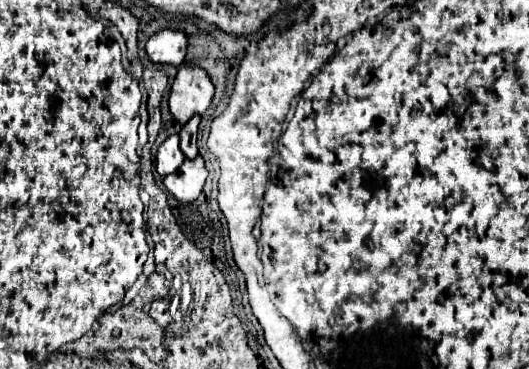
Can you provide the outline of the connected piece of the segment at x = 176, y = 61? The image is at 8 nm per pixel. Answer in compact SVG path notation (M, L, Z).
M159 31L149 37L145 45L147 57L155 65L173 65L179 67L185 59L187 37L181 31Z

